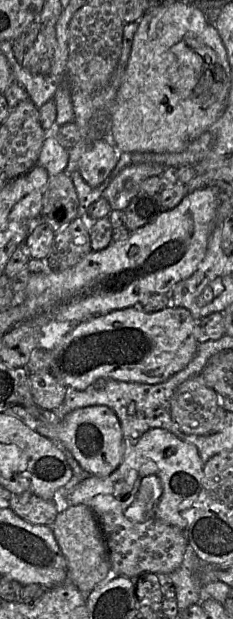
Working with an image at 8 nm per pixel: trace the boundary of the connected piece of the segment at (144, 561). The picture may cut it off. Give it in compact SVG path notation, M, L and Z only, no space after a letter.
M157 475L139 478L134 500L123 503L111 495L98 495L88 507L96 515L109 552L111 571L119 576L136 578L145 573L169 574L182 564L188 546L185 531L156 517L162 496L162 483Z

